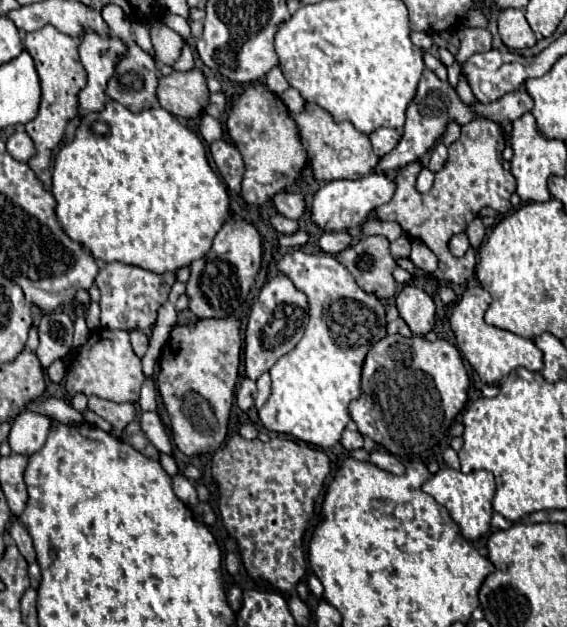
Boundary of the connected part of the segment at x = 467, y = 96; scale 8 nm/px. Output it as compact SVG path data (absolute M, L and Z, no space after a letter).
M461 74L461 76L459 76L457 92L459 92L459 96L461 96L461 100L463 100L465 104L473 104L473 102L475 102L475 96L473 96L473 92L471 92L469 84L467 84L467 78L465 78L465 74Z

